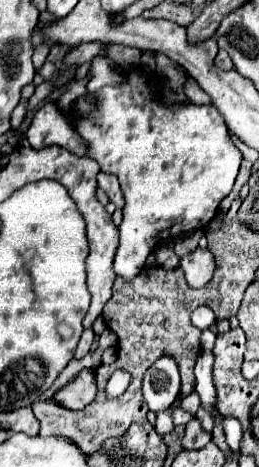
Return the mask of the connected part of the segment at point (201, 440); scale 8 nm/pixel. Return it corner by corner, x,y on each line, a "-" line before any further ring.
193,418
193,420
187,424
185,436
183,436
183,448
187,448
187,450
193,450
193,448
195,448
195,450
197,450
197,448
203,448
209,440
211,440
211,434
201,428
199,418

